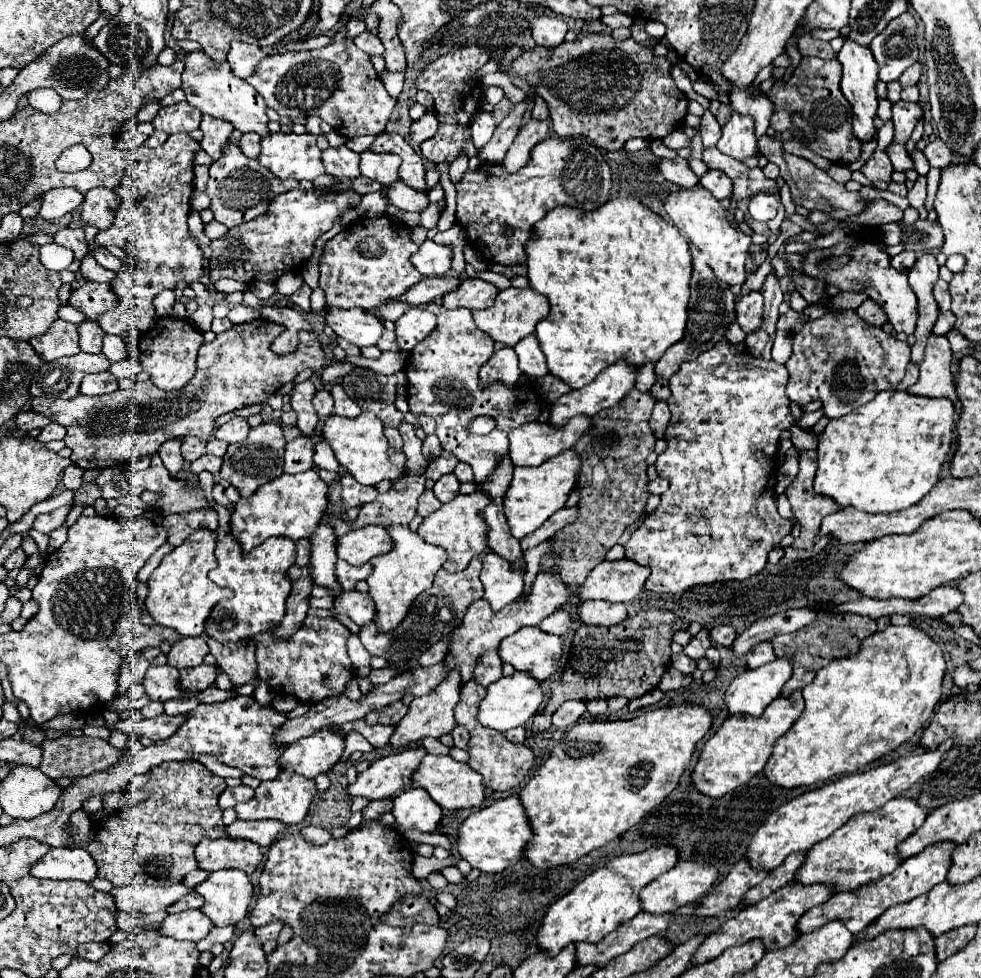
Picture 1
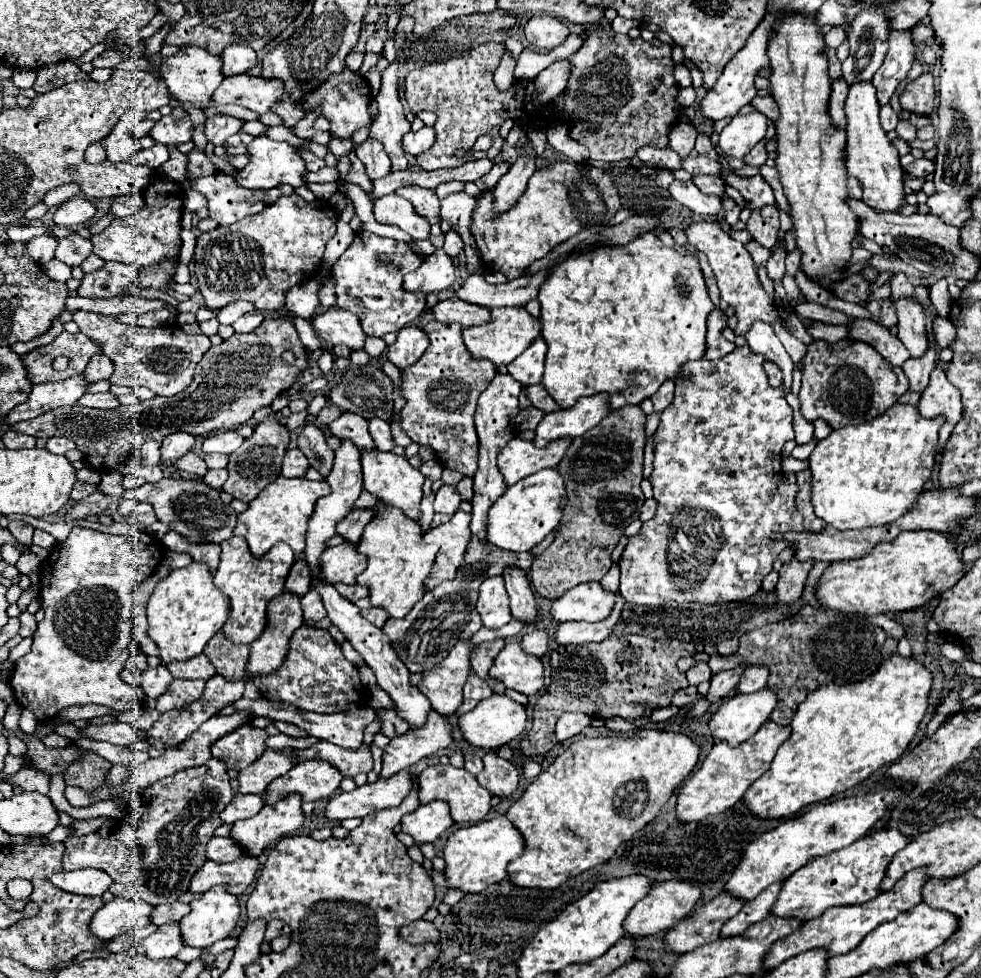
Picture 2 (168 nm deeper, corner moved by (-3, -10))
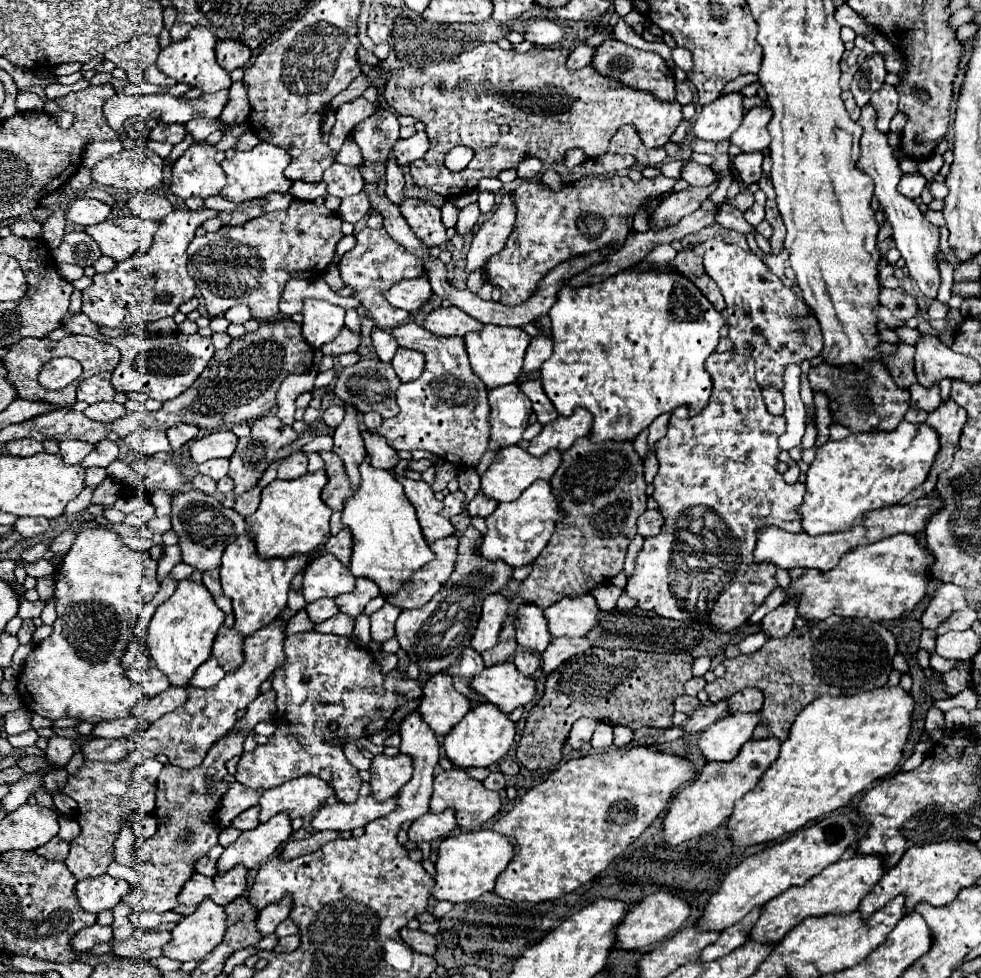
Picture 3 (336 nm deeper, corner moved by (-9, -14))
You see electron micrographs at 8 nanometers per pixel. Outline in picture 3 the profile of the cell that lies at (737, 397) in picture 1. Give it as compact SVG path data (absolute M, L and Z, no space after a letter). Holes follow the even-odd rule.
M732 350L732 352L714 352L708 362L706 362L708 374L712 376L712 396L710 396L710 404L706 404L696 416L690 416L688 408L676 408L670 416L670 424L668 424L668 432L666 436L660 440L660 444L656 444L656 456L660 462L660 470L654 478L654 500L658 502L658 510L664 516L664 528L660 528L660 534L656 536L648 536L644 538L644 546L638 552L636 560L634 560L634 574L628 578L628 584L624 588L624 592L636 600L636 606L642 610L650 610L656 612L658 616L666 616L666 618L674 618L674 620L704 620L704 622L712 622L716 626L720 626L720 632L730 632L734 628L738 628L742 622L746 622L752 612L766 600L766 596L778 586L776 582L776 568L772 568L772 564L756 564L752 560L752 552L756 546L756 532L760 528L768 528L768 526L778 526L782 530L788 532L802 532L804 528L800 526L800 514L796 512L796 508L804 502L804 486L802 484L786 484L782 474L776 470L778 466L778 454L780 454L780 446L778 446L778 436L784 434L784 416L772 416L762 400L762 390L756 384L754 372L756 372L756 360L752 360L752 354L748 350Z

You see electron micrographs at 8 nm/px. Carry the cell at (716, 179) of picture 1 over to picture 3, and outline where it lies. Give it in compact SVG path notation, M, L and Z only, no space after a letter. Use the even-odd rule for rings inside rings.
M688 162L682 168L682 180L686 180L690 186L706 186L706 184L714 184L716 182L716 172L710 166L700 166L696 162Z

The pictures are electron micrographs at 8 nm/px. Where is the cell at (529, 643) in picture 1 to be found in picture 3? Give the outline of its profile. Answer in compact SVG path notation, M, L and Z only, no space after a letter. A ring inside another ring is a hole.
M514 662L484 668L472 680L472 688L482 694L486 702L496 704L502 712L526 706L536 696L536 680L532 676L524 676Z

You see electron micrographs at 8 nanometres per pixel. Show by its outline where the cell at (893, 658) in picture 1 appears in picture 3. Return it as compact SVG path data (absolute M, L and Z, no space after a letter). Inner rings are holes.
M900 684L856 696L820 696L808 704L796 716L778 760L754 790L736 802L728 820L734 844L748 846L792 834L822 814L846 806L878 778L892 774L910 736L914 706L916 698Z

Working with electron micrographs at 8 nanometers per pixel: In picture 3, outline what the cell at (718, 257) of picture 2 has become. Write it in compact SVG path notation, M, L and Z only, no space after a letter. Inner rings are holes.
M720 238L706 240L700 246L704 250L704 268L706 268L708 276L712 276L712 280L718 284L728 310L734 312L734 314L728 314L730 340L734 342L736 348L748 348L752 352L752 356L756 360L756 382L760 384L760 388L774 386L780 390L782 388L782 370L786 364L790 364L790 362L800 364L806 358L812 360L822 350L822 336L820 336L820 326L818 326L816 316L812 316L812 310L808 308L808 304L800 302L794 296L794 292L788 286L784 286L780 282L780 278L774 276L756 254L736 248L736 244L728 244Z

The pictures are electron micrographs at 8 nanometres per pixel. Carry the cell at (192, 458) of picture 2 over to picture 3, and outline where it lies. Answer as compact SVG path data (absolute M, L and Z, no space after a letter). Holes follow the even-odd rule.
M198 474L194 480L192 480L194 488L204 492L204 494L214 494L216 492L216 480L212 480L210 476L204 476L204 474Z

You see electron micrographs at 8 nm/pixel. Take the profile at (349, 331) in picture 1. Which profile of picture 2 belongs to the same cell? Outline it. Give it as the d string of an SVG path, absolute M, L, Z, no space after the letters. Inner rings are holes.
M328 308L312 318L312 328L330 344L346 344L352 350L364 348L366 334L360 328L358 316L342 308Z

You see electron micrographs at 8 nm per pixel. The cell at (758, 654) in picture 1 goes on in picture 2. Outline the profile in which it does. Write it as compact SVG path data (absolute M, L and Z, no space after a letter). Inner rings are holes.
M746 668L740 682L736 684L736 692L738 694L750 694L750 692L758 692L758 688L764 688L768 680L768 672L766 668Z

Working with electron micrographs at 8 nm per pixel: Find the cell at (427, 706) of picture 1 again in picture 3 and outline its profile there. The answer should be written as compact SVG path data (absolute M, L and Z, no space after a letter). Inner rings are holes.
M402 752L396 756L378 754L372 760L370 768L370 782L372 782L372 794L376 800L388 800L398 794L398 790L404 786L404 782L412 776L412 756L404 756Z

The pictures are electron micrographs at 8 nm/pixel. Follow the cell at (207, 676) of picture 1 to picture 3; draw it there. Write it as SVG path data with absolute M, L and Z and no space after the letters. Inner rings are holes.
M168 688L162 694L154 696L148 704L138 706L138 716L146 718L148 722L156 722L164 714L184 706L184 700L188 700L188 690L186 688Z

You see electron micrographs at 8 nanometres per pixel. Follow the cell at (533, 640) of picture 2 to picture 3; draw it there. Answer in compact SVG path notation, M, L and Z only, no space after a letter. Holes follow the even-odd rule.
M518 652L514 656L514 664L522 674L532 676L540 668L540 656L536 652Z

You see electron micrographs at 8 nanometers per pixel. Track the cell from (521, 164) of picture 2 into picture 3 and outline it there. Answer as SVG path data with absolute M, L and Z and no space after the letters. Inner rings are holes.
M504 194L496 210L490 214L490 218L482 222L478 232L474 234L466 264L468 274L472 270L484 268L486 260L504 248L506 238L512 232L514 218L516 218L516 206L512 204L512 194Z

